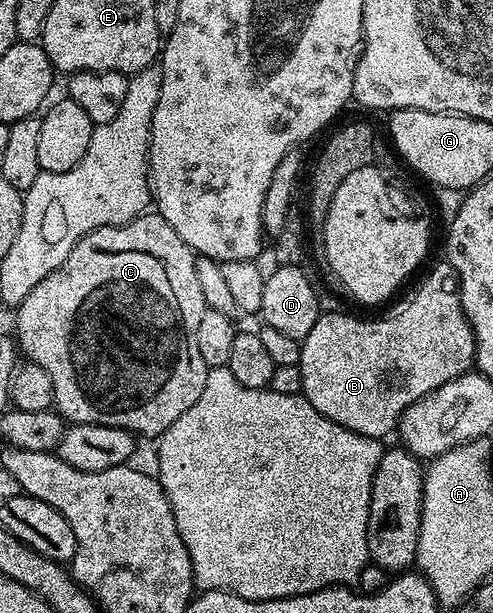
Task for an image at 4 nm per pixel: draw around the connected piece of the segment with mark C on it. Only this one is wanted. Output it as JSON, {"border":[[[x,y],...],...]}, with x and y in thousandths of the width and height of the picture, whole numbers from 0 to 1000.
{"border":[[[298,346],[280,351],[264,362],[254,362],[247,369],[205,369],[178,378],[146,405],[146,411],[138,411],[130,431],[122,431],[122,437],[114,437],[97,450],[89,450],[89,457],[81,457],[81,463],[73,463],[73,470],[65,470],[65,476],[57,476],[57,483],[49,483],[49,489],[32,502],[32,512],[37,512],[34,563],[59,589],[71,591],[81,600],[89,600],[89,607],[97,607],[110,641],[108,667],[116,669],[136,690],[233,695],[262,701],[274,711],[290,708],[292,713],[312,718],[349,692],[357,692],[357,685],[365,685],[365,679],[373,679],[373,672],[381,672],[381,666],[389,666],[389,659],[398,659],[398,653],[406,653],[406,639],[414,639],[414,620],[422,599],[418,589],[400,574],[389,576],[387,553],[369,551],[369,506],[359,499],[361,480],[353,475],[351,463],[345,462],[343,444],[337,442],[339,427],[349,445],[391,449],[396,419],[385,401],[373,398],[373,392],[365,392],[365,385],[357,385],[357,372],[349,372],[349,365],[341,365],[341,359],[333,359],[316,346]]]}

